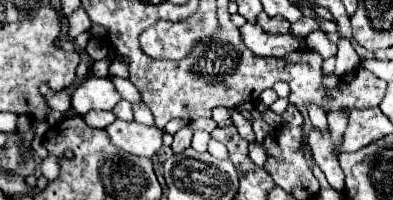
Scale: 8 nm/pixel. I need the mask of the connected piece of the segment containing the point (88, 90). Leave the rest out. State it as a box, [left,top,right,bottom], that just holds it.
[72,77,120,113]

